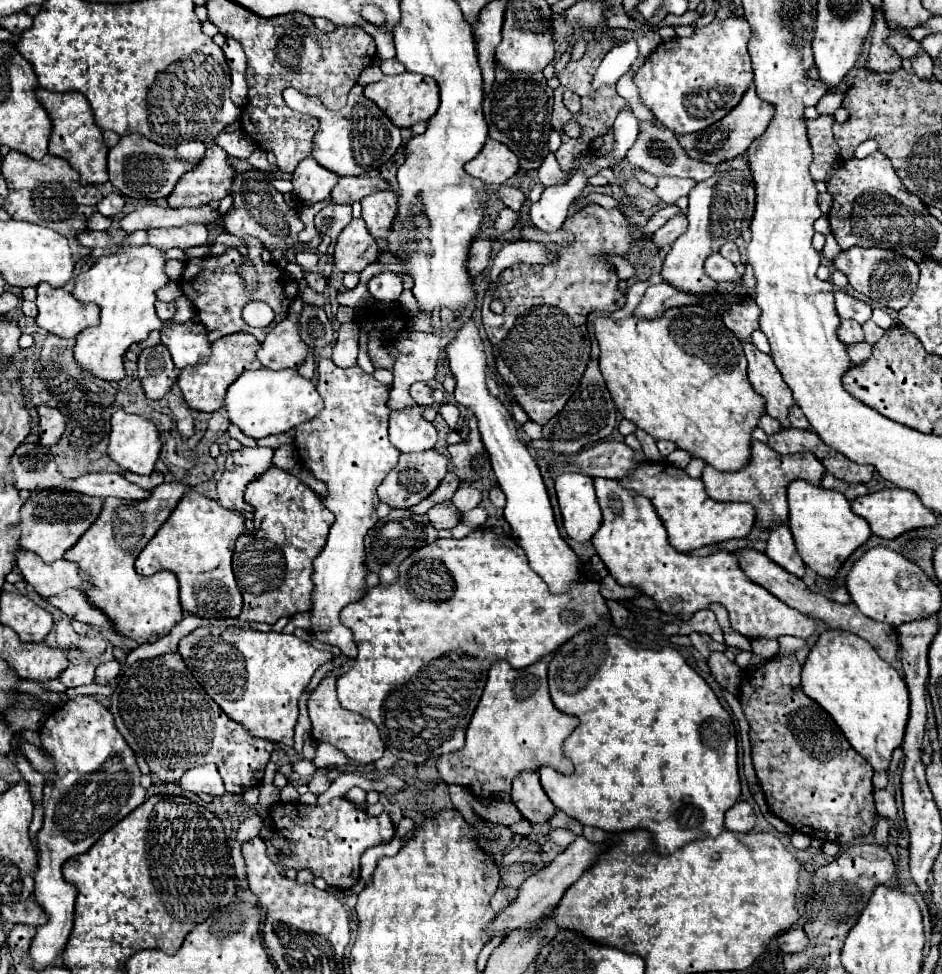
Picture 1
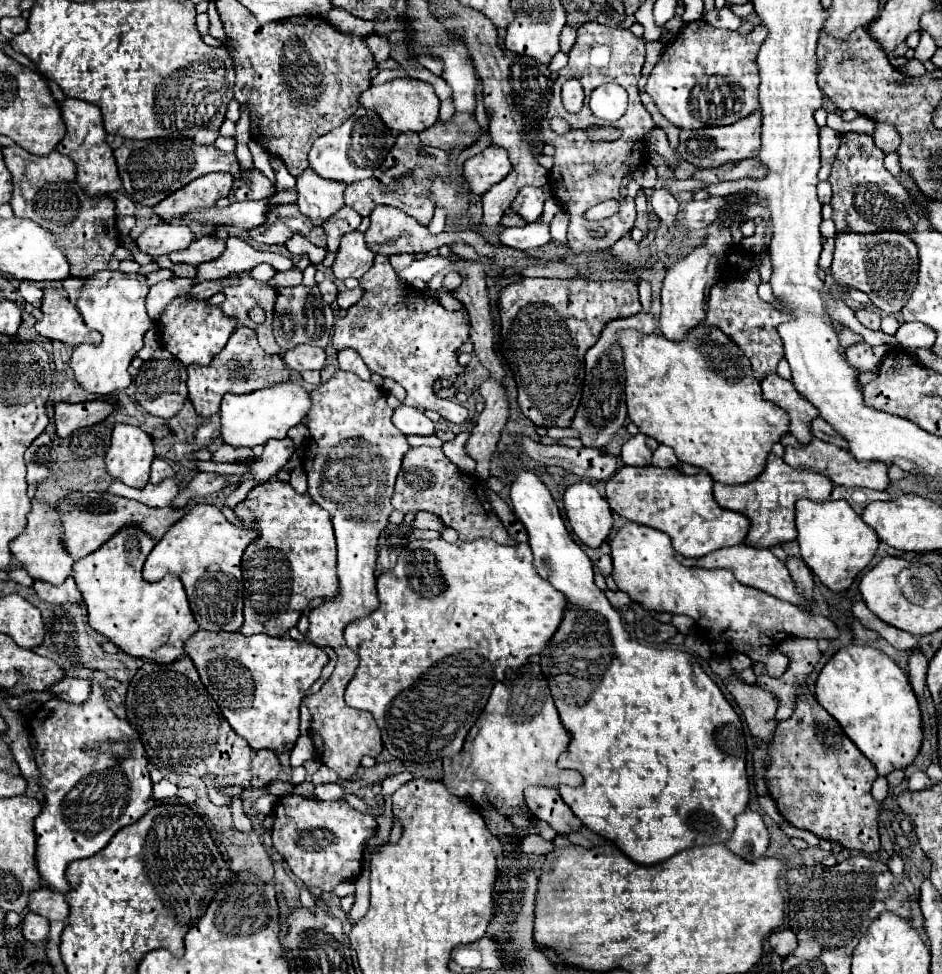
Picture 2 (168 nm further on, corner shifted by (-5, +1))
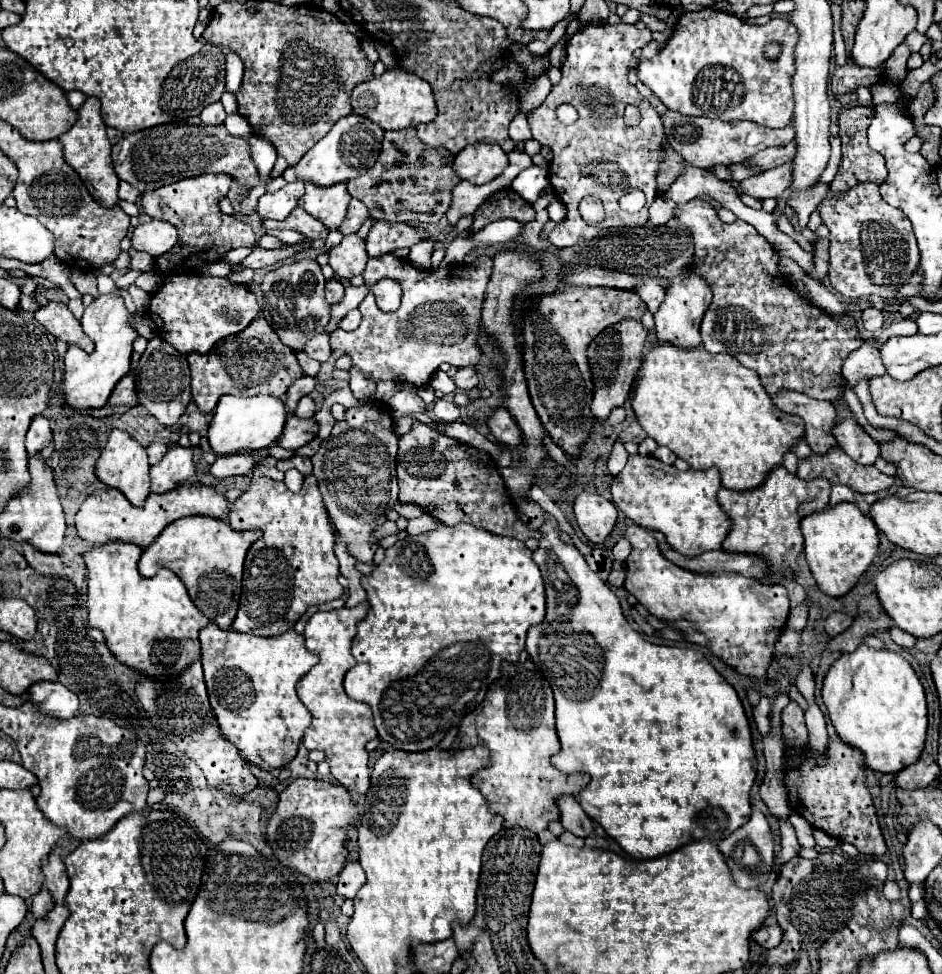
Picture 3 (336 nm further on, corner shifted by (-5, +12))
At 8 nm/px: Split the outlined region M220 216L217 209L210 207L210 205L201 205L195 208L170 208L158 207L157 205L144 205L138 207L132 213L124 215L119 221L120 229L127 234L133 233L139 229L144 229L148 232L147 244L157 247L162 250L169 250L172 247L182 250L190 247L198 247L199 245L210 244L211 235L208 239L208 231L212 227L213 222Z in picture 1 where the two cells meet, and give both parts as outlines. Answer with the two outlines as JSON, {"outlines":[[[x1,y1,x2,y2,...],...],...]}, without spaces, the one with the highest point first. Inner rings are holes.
{"outlines":[[[144,205,138,207,132,213,124,215,119,221,120,229,127,234,139,229,148,232,151,229,177,227,193,223,201,226,212,227,213,222,220,216,217,209,210,205,201,205,195,208,170,208,158,207,157,205]],[[199,223,151,229,147,234,147,244,162,250,169,250,172,247,186,250,190,247,210,244,211,235,208,239,208,231,210,230,210,227,201,226]]]}

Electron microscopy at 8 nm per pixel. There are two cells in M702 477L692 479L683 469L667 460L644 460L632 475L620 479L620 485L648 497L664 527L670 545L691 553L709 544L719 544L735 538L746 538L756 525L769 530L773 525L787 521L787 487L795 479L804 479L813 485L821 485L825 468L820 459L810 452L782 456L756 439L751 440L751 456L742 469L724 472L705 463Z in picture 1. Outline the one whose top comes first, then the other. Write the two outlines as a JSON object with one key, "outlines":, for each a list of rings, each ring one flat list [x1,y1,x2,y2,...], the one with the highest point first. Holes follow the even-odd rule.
{"outlines":[[[756,439,751,440,751,456,742,469,724,472,705,463,702,471,702,482,706,494,716,501,745,502,754,507,756,512,755,525,762,530,769,530,773,525,787,521,789,506,787,506,787,487,795,479,804,479,813,485,821,485,825,468,820,459,810,452,782,456]],[[665,459,657,462,644,460,632,475,619,482,626,489,632,489,650,499,666,527,670,545,681,553,691,553,704,545,746,538,755,525,756,512,751,504,711,499,706,494,701,478,692,479,683,469,671,465]]]}

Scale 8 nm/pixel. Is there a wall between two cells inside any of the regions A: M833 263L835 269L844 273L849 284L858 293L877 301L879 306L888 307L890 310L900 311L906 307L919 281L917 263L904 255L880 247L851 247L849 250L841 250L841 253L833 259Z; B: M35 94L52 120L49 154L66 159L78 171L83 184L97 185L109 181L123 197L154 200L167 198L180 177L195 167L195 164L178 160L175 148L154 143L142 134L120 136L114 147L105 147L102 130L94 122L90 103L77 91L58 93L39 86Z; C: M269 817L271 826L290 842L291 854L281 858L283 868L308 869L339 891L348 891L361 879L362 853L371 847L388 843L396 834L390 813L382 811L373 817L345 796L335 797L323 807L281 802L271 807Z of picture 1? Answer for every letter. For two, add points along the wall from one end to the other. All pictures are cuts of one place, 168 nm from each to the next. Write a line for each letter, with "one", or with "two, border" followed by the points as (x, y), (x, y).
A: one
B: two, border (109, 148), (106, 155), (106, 170), (109, 180)
C: one

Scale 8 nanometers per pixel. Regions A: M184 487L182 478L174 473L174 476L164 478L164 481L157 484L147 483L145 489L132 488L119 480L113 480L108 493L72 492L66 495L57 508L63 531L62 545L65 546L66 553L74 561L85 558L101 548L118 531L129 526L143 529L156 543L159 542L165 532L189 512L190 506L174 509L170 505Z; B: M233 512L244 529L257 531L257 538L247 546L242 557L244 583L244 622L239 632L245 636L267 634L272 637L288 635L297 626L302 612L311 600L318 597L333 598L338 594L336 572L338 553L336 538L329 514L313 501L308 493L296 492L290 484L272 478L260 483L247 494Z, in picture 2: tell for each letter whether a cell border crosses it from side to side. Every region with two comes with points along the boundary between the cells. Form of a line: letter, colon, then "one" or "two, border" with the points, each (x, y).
A: two, border (108, 493), (129, 497), (151, 507), (169, 505)
B: one

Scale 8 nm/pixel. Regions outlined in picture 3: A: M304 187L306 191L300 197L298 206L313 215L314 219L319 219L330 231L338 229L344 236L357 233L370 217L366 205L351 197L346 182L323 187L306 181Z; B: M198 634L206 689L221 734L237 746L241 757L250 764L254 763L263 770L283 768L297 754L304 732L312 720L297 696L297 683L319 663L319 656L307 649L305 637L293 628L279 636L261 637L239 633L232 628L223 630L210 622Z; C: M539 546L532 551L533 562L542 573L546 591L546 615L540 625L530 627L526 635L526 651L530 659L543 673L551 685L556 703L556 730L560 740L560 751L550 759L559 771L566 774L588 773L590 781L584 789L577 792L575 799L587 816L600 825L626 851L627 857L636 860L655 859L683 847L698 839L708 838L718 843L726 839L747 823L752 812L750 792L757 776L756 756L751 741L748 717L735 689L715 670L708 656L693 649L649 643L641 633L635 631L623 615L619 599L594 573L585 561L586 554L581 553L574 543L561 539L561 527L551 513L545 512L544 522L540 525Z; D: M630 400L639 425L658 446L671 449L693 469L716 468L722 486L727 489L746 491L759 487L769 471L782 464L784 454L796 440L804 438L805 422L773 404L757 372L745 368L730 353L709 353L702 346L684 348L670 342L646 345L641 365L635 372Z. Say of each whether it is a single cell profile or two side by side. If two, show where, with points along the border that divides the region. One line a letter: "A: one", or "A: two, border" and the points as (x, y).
A: two, border (352, 198), (348, 202), (344, 218), (338, 228)
B: one
C: one
D: one

